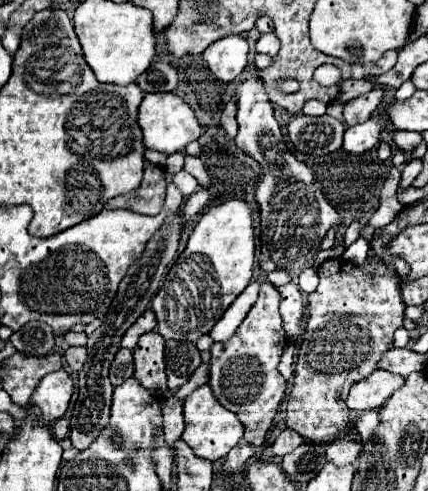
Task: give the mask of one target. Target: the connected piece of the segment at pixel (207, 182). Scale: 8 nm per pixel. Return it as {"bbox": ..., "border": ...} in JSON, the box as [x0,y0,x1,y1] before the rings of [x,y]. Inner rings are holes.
{"bbox":[185,156,211,190],"border":[[[185,156],[185,170],[197,178],[197,182],[199,182],[199,186],[201,186],[201,188],[205,188],[205,190],[207,190],[207,188],[211,186],[211,178],[209,178],[209,174],[207,174],[207,170],[205,170],[205,166],[203,166],[201,158]]]}

